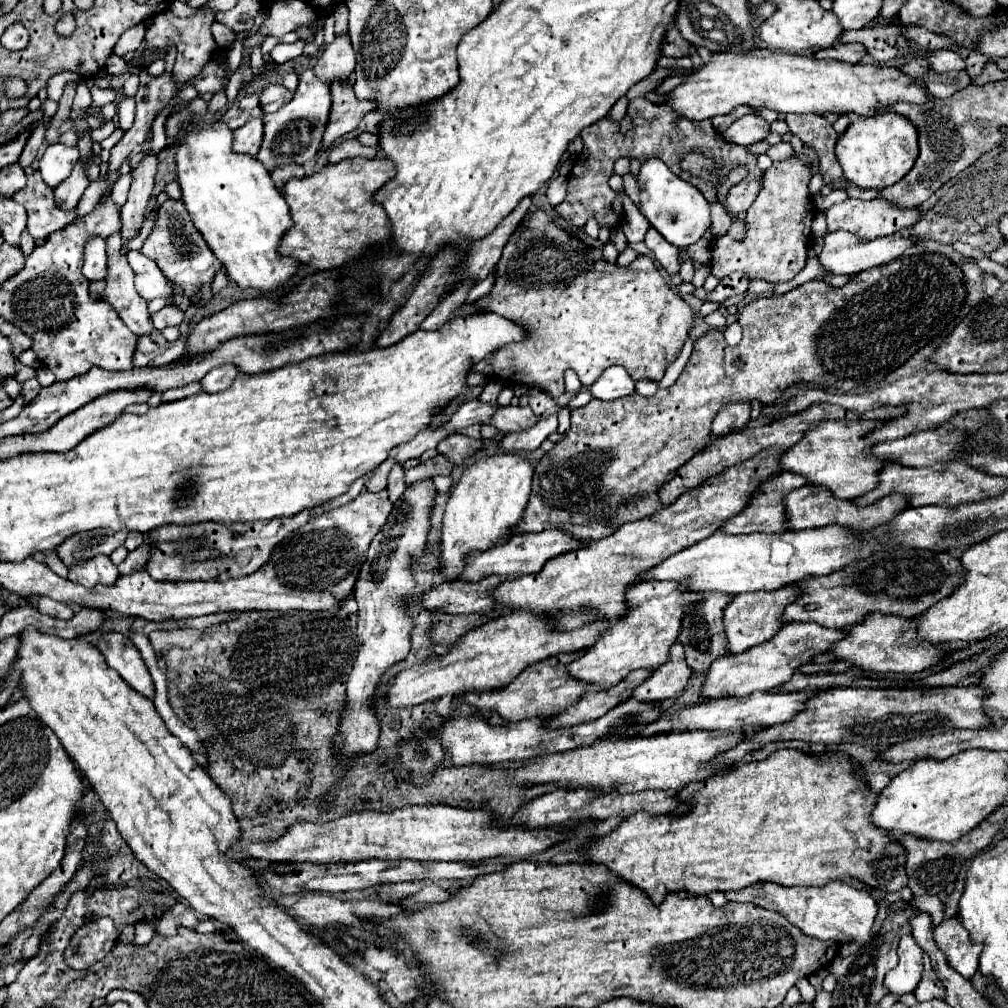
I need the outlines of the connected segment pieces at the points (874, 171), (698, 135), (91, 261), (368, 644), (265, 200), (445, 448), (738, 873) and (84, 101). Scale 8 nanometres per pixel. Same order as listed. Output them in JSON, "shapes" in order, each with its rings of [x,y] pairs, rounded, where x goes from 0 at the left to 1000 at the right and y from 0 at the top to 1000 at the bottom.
{"shapes":[[[[872,111],[864,117],[852,117],[830,139],[830,159],[836,167],[836,175],[852,187],[880,187],[892,181],[908,163],[912,153],[908,125],[888,111]]],[[[630,97],[624,101],[624,107],[622,107],[622,113],[626,115],[628,119],[628,125],[622,133],[614,133],[610,131],[610,121],[604,119],[604,117],[598,117],[586,125],[582,125],[578,131],[576,131],[576,137],[578,137],[578,151],[574,153],[568,169],[566,169],[566,175],[564,175],[564,185],[563,185],[563,194],[557,202],[551,204],[553,212],[563,216],[568,224],[576,226],[580,224],[582,216],[590,216],[594,220],[594,224],[610,224],[612,222],[612,214],[608,212],[608,188],[604,187],[604,177],[608,173],[608,161],[616,155],[622,155],[622,157],[644,157],[644,155],[654,155],[664,167],[668,173],[672,173],[674,177],[678,179],[684,179],[686,183],[689,183],[697,194],[707,200],[709,198],[709,183],[703,181],[703,179],[697,179],[697,177],[689,177],[688,173],[676,169],[674,161],[686,153],[686,151],[693,151],[697,155],[703,155],[707,157],[713,165],[711,165],[711,177],[717,179],[723,175],[725,169],[733,167],[733,165],[739,165],[743,167],[745,163],[749,163],[749,155],[741,153],[739,145],[729,145],[729,143],[723,143],[719,141],[719,137],[707,127],[705,119],[697,119],[697,121],[682,121],[680,117],[674,117],[668,109],[662,109],[660,105],[656,103],[648,103],[640,97]]],[[[90,234],[86,238],[82,274],[90,280],[106,276],[106,240],[104,240],[104,236]]],[[[428,474],[404,482],[402,490],[392,498],[388,512],[384,514],[378,528],[370,534],[362,560],[358,562],[356,573],[352,577],[352,595],[356,599],[356,619],[354,637],[356,649],[346,669],[344,677],[344,706],[338,716],[336,728],[332,730],[332,740],[338,748],[368,746],[374,742],[376,716],[372,706],[366,702],[378,669],[392,657],[400,655],[406,647],[406,629],[410,617],[400,605],[402,591],[410,589],[412,575],[406,567],[406,552],[418,552],[426,528],[426,508],[432,496],[432,482]]],[[[211,119],[201,129],[191,129],[189,125],[184,127],[184,133],[176,141],[174,149],[176,183],[180,187],[180,198],[186,210],[189,212],[193,226],[201,232],[207,246],[221,260],[225,274],[239,286],[253,286],[259,290],[273,288],[283,278],[287,278],[297,266],[297,260],[291,256],[281,256],[275,250],[275,242],[281,230],[285,230],[291,222],[287,214],[287,204],[269,181],[267,169],[261,163],[257,163],[253,155],[231,151],[231,129],[225,125],[225,121]]],[[[447,431],[445,435],[441,435],[434,446],[438,450],[441,450],[449,460],[457,460],[463,452],[467,452],[473,444],[477,442],[477,437],[467,437],[459,431]]],[[[771,744],[755,756],[741,756],[737,760],[729,760],[719,766],[713,766],[701,774],[686,776],[678,784],[674,784],[670,788],[670,792],[682,800],[682,804],[678,808],[646,810],[640,806],[632,806],[626,812],[618,813],[614,819],[610,819],[600,829],[586,835],[586,839],[580,843],[580,853],[598,857],[608,867],[612,867],[616,873],[620,873],[622,877],[638,883],[648,897],[656,897],[662,885],[676,885],[676,883],[684,885],[684,887],[703,887],[709,883],[721,885],[721,883],[735,883],[737,879],[743,879],[747,875],[769,875],[775,879],[814,879],[824,873],[852,871],[858,877],[862,877],[864,881],[870,881],[876,885],[890,885],[896,879],[900,879],[900,867],[896,863],[896,843],[892,843],[892,837],[888,835],[888,831],[884,827],[876,827],[874,823],[868,823],[868,819],[864,819],[862,810],[864,810],[864,800],[868,800],[868,788],[862,786],[858,782],[858,776],[848,770],[848,762],[846,762],[844,754],[836,748],[813,752],[813,750],[803,750],[795,744]]],[[[76,83],[76,93],[72,99],[72,107],[86,107],[90,105],[90,91],[84,83]]]]}

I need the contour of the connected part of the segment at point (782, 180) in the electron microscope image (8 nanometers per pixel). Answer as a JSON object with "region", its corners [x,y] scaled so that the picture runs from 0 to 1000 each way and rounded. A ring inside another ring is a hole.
{"region":[[[787,153],[777,161],[767,161],[767,165],[757,171],[755,190],[739,210],[739,236],[729,238],[727,234],[713,234],[707,238],[703,264],[709,276],[715,278],[727,270],[739,270],[743,278],[755,276],[761,280],[781,280],[797,268],[809,214],[802,188],[805,173],[805,165],[793,153]]]}

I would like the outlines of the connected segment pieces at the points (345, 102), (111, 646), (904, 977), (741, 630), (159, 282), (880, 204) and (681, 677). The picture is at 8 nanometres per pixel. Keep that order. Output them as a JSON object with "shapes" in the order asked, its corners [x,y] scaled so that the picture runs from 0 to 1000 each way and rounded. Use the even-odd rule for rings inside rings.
{"shapes":[[[[346,79],[330,81],[328,95],[330,95],[328,117],[326,117],[324,129],[320,133],[320,145],[318,147],[326,147],[334,137],[338,137],[338,133],[350,131],[364,111],[374,109],[372,107],[374,101],[370,101],[370,99],[356,99],[352,95],[350,85],[348,85]]],[[[102,627],[96,637],[98,647],[104,651],[106,659],[120,669],[120,673],[134,683],[138,688],[152,692],[154,681],[148,671],[148,665],[140,653],[140,647],[134,639],[118,627]]],[[[898,927],[892,933],[892,956],[878,970],[878,978],[886,986],[906,984],[916,962],[916,942],[904,927]]],[[[785,581],[765,585],[765,587],[743,587],[743,589],[733,589],[725,595],[725,599],[719,603],[717,609],[717,623],[719,623],[719,633],[721,633],[721,645],[723,647],[737,647],[753,637],[759,637],[769,631],[773,621],[773,609],[777,609],[779,601],[785,599],[785,595],[791,593],[791,585]]],[[[128,250],[126,252],[128,264],[134,270],[134,288],[138,290],[140,296],[172,296],[174,288],[168,282],[168,278],[162,274],[158,264],[142,254],[140,250]]],[[[840,196],[832,202],[826,202],[822,208],[818,208],[820,214],[820,230],[830,230],[830,228],[838,228],[848,232],[852,238],[860,240],[860,238],[868,238],[874,234],[882,234],[892,230],[894,226],[904,226],[914,210],[910,206],[888,206],[888,202],[882,202],[878,198],[848,198],[848,196]]],[[[670,637],[666,641],[664,655],[658,661],[654,661],[640,677],[636,677],[628,685],[626,692],[634,696],[656,696],[670,692],[682,681],[684,671],[686,671],[686,663],[678,653],[678,641]]]]}

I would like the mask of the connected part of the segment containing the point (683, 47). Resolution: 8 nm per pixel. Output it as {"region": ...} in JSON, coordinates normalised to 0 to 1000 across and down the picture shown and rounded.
{"region":[[[664,28],[662,34],[658,36],[656,48],[658,48],[656,56],[670,56],[670,58],[674,58],[674,56],[682,56],[684,42],[680,42],[670,28]]]}

